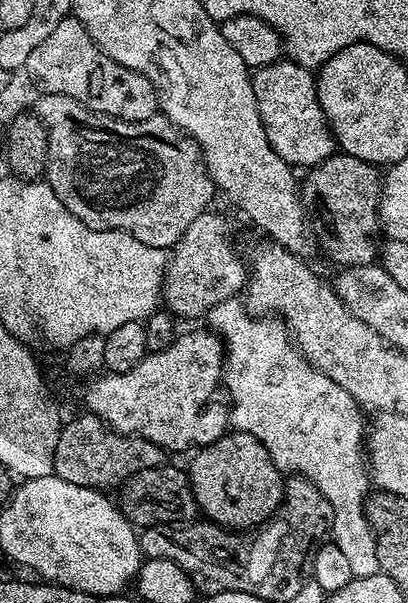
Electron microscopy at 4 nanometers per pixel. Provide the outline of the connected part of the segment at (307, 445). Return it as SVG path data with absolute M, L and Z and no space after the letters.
M233 299L218 303L206 314L207 324L210 326L211 332L219 335L224 342L224 371L222 374L223 388L228 388L228 397L232 400L232 405L228 409L228 419L231 428L238 433L246 435L254 435L254 439L258 439L262 443L262 447L266 447L266 451L270 455L270 459L284 475L299 475L306 478L307 481L313 481L318 487L318 491L322 491L330 503L332 513L332 528L330 535L332 541L345 554L348 564L354 577L370 576L379 572L377 563L377 545L376 537L373 535L372 527L367 519L366 500L370 491L370 473L367 468L366 460L366 421L364 425L365 414L362 412L356 400L352 398L346 391L342 391L342 387L338 387L338 383L334 383L334 379L330 379L322 371L318 371L307 359L296 350L296 346L292 344L292 339L288 335L288 329L284 322L279 319L273 319L268 315L253 315L248 312L243 300Z

